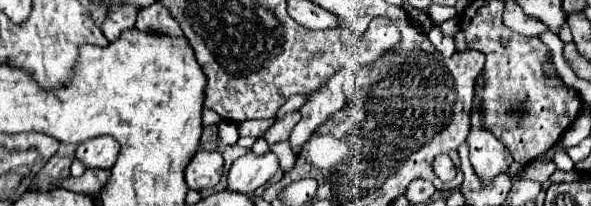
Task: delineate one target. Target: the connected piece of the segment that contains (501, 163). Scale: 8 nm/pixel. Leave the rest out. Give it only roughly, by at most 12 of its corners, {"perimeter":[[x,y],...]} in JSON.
{"perimeter":[[478,77],[468,135],[470,161],[482,185],[512,165],[508,149],[480,127]]}

